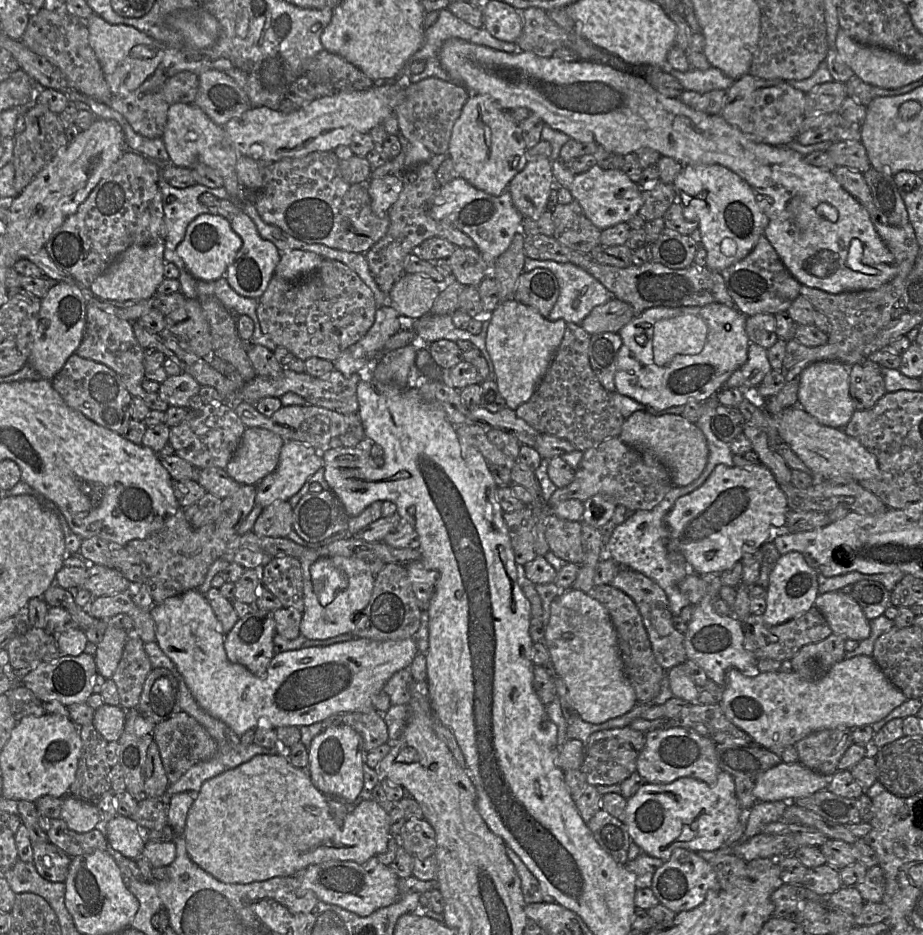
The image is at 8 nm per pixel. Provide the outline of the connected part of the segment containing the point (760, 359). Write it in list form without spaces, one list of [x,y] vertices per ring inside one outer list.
[[[750,342],[747,361],[732,373],[724,388],[757,388],[771,370],[767,349]]]

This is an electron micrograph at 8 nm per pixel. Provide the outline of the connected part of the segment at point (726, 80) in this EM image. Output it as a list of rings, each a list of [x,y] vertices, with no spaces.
[[[666,65],[663,66],[663,70],[677,78],[684,90],[699,93],[712,90],[727,91],[735,81],[713,66],[707,70],[691,68],[688,71],[681,72]]]

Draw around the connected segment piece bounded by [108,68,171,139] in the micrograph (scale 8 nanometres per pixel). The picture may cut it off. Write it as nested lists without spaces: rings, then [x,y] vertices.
[[[157,68],[139,88],[127,95],[113,95],[108,105],[121,113],[136,133],[150,139],[162,138],[171,106],[163,94],[167,78]]]

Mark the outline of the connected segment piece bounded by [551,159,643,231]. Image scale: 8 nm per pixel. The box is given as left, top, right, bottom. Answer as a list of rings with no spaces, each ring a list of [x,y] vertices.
[[[560,159],[553,161],[551,167],[554,181],[569,190],[585,216],[601,231],[627,222],[638,213],[643,204],[639,184],[631,181],[627,175],[617,169],[603,169],[595,165],[584,173],[573,174]]]

